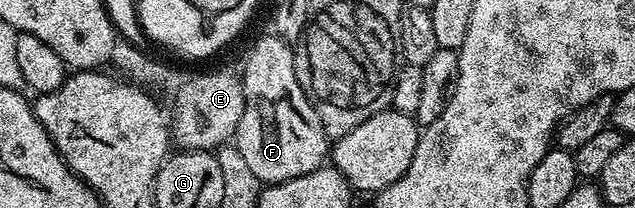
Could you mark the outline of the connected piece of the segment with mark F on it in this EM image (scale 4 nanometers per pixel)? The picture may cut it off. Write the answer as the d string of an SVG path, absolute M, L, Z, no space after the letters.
M268 32L250 48L245 58L245 74L240 75L245 107L243 120L239 120L237 125L235 145L261 184L286 182L295 180L295 176L307 176L307 172L315 172L320 166L326 165L331 150L331 140L323 132L323 124L319 124L319 116L295 76L294 53L290 43Z

